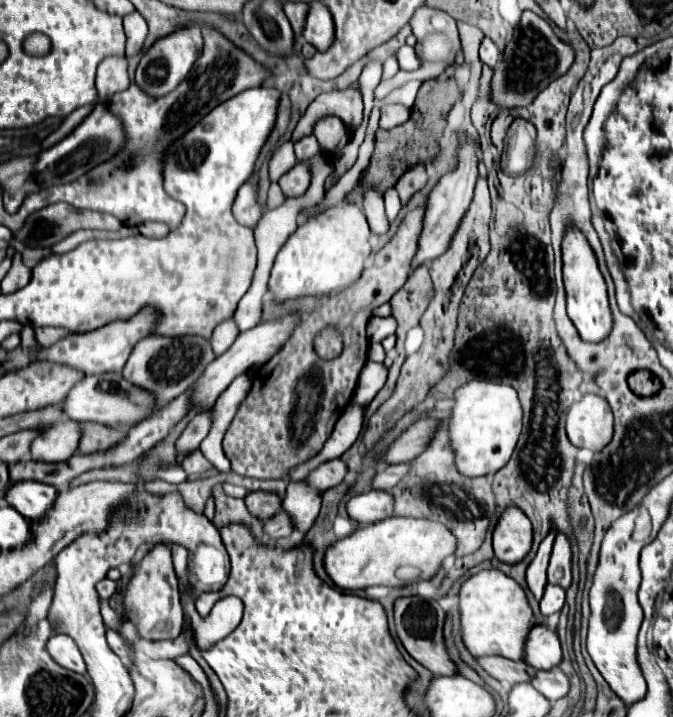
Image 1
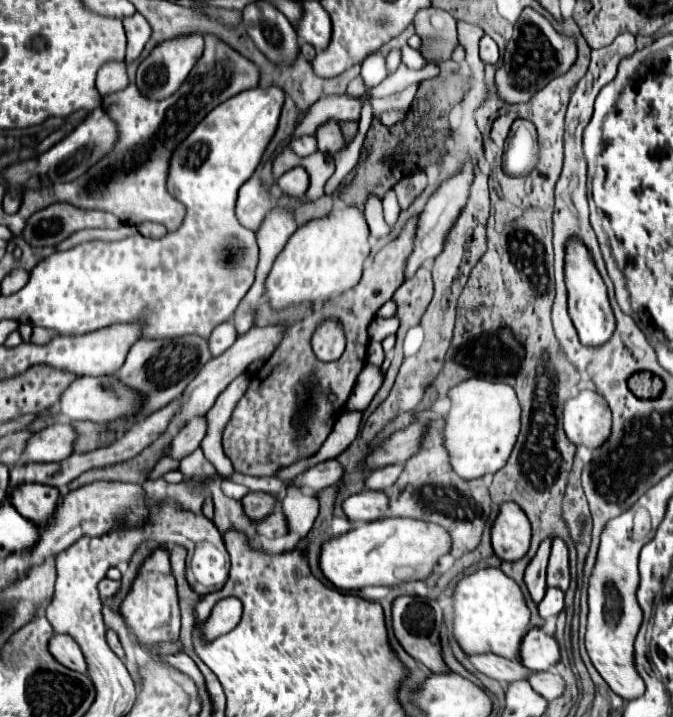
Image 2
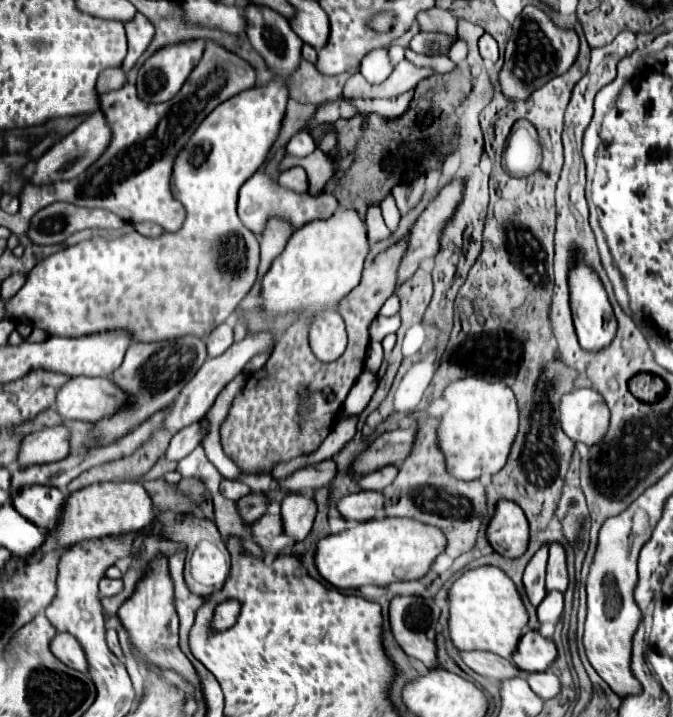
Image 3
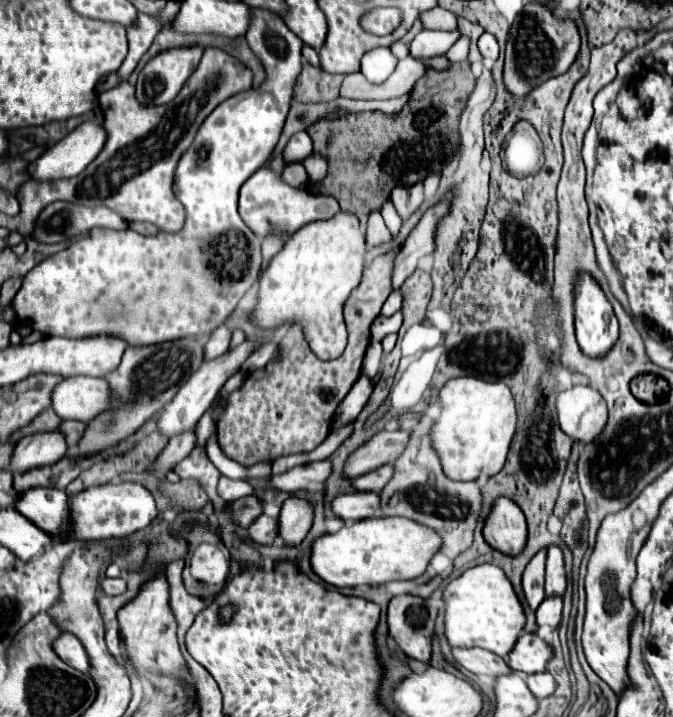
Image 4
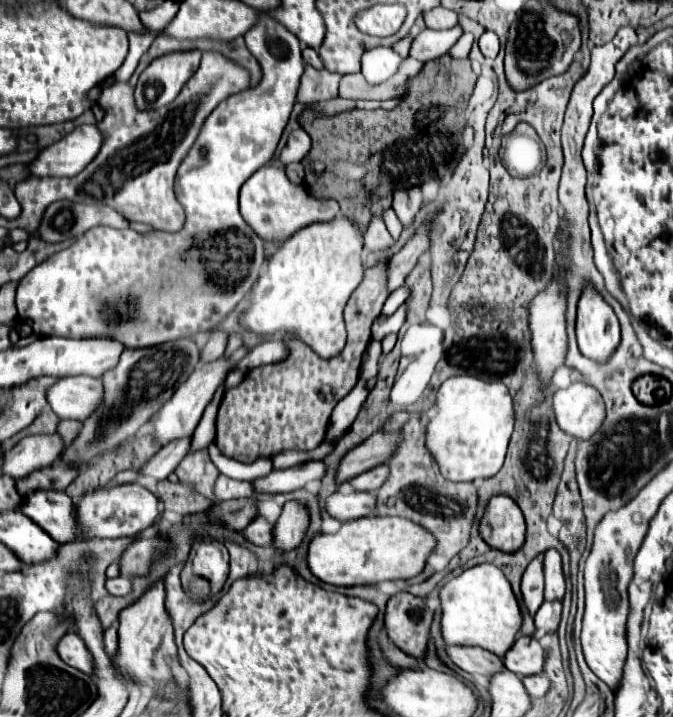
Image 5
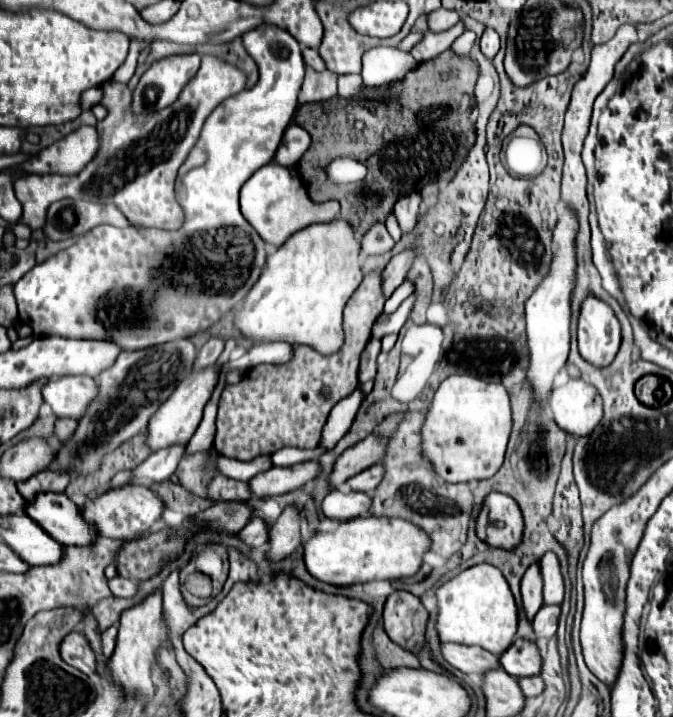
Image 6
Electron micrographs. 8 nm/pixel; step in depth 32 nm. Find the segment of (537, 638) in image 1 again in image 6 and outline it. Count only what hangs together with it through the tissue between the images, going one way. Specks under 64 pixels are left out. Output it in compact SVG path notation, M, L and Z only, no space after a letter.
M516 640L502 656L500 666L516 678L540 674L540 654L538 646L528 640Z

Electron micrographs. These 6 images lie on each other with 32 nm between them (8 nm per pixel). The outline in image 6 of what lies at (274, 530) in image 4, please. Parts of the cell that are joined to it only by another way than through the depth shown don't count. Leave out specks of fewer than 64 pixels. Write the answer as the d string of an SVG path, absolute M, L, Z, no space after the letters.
M252 518L252 520L238 532L238 538L240 538L246 546L252 546L252 548L266 546L266 542L268 542L268 526L266 526L260 518Z

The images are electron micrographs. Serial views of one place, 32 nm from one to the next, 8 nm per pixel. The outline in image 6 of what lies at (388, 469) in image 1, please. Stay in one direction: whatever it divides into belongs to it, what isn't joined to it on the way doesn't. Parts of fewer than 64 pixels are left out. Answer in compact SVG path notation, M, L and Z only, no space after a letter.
M374 464L372 468L366 468L366 470L358 472L356 476L348 478L346 484L348 484L352 490L356 490L356 492L366 492L366 494L370 494L370 492L374 492L374 488L380 484L382 474L384 474L384 468L382 468L380 464Z

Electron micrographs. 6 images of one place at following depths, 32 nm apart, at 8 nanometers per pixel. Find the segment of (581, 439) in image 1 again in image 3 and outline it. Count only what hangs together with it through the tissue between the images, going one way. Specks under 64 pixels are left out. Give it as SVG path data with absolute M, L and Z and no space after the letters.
M576 388L560 398L560 424L574 442L598 444L608 430L608 420L608 406L592 388Z

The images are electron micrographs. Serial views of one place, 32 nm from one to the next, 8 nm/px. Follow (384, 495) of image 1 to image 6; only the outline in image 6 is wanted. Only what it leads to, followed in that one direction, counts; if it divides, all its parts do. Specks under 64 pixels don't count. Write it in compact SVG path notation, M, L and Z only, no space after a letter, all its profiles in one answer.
M332 490L322 500L322 514L332 520L350 520L356 516L370 516L370 496L364 492Z

